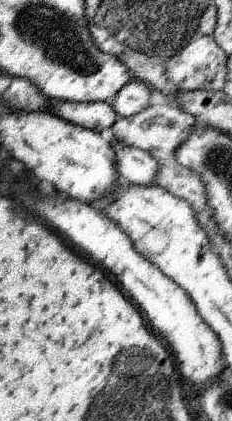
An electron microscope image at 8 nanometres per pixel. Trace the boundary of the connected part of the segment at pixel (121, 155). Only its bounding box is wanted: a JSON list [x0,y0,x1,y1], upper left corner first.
[109,136,158,186]

